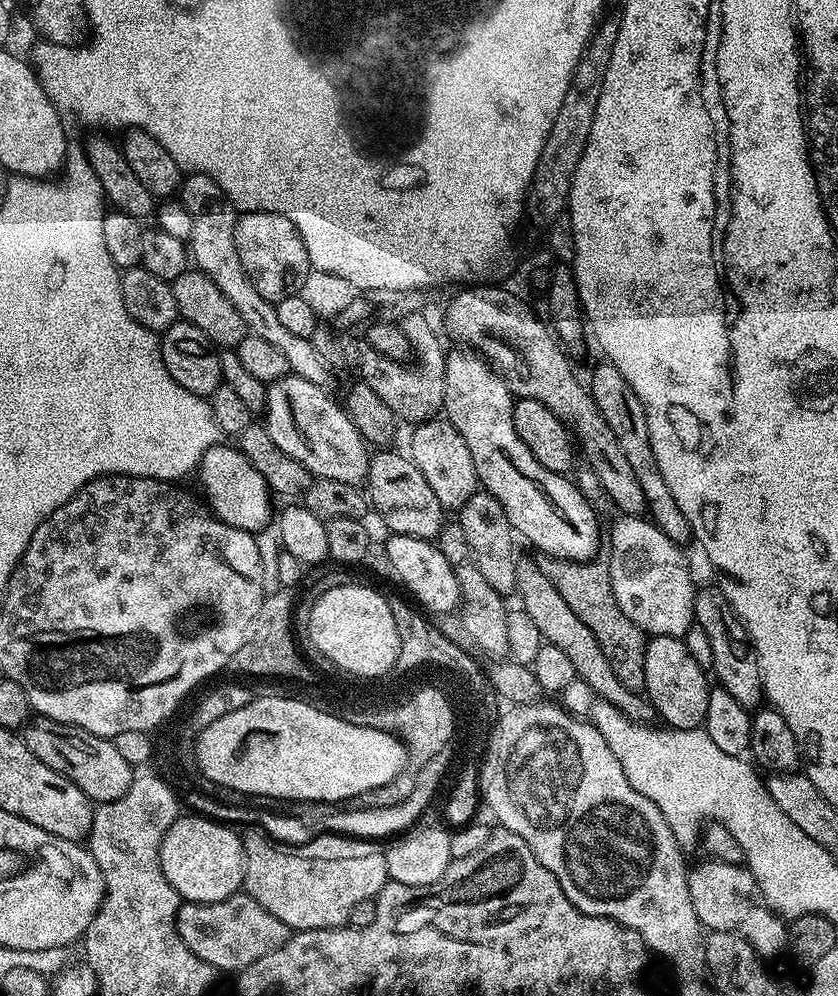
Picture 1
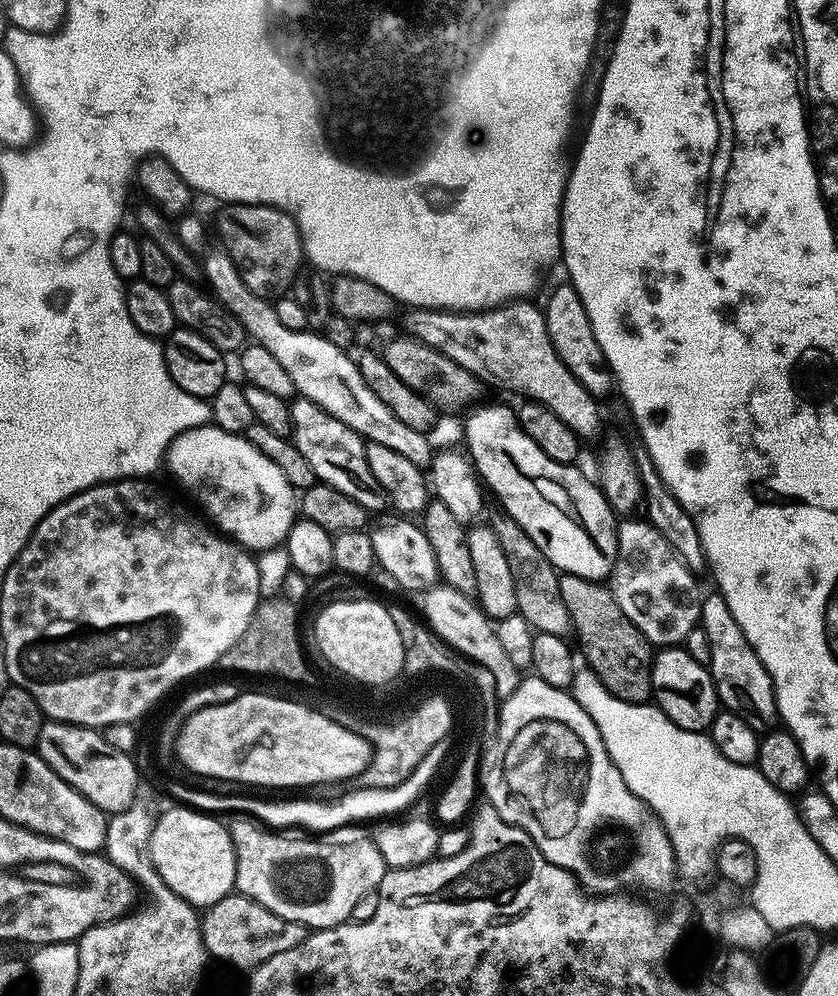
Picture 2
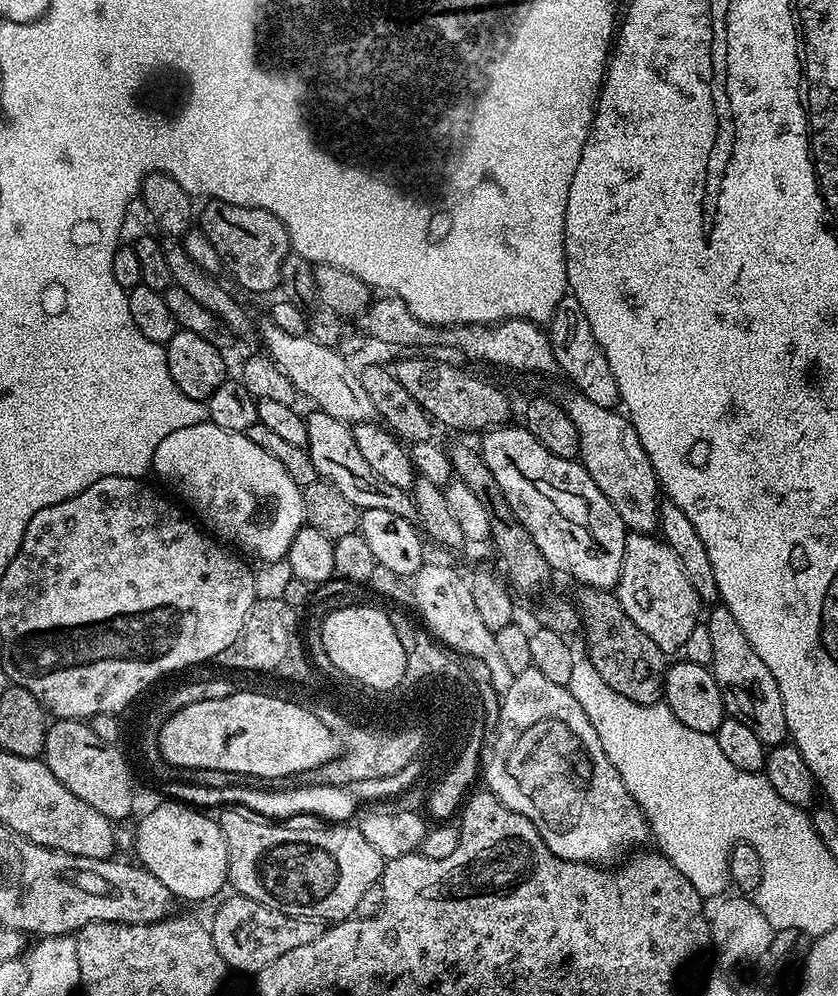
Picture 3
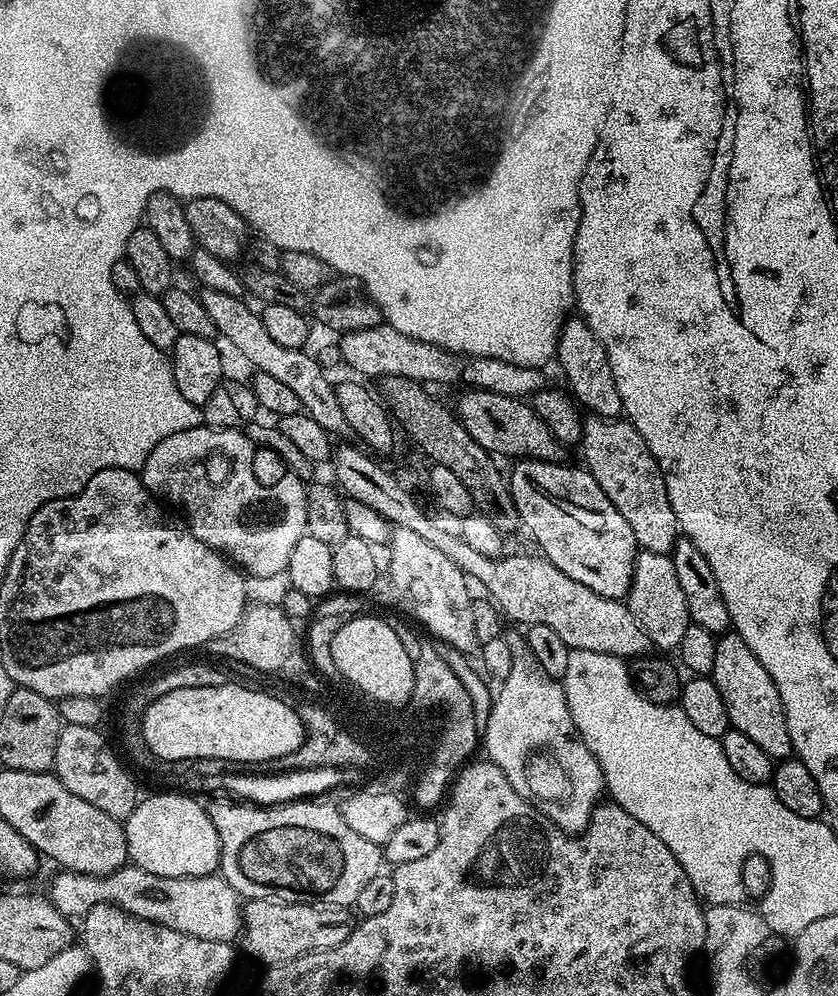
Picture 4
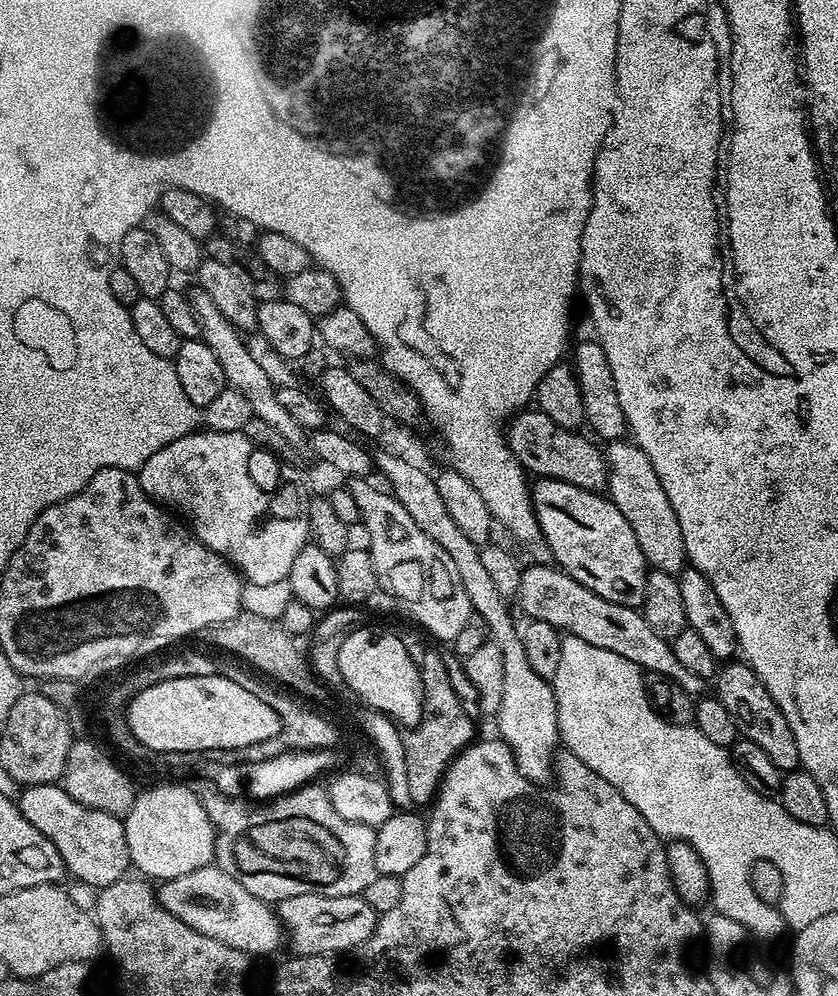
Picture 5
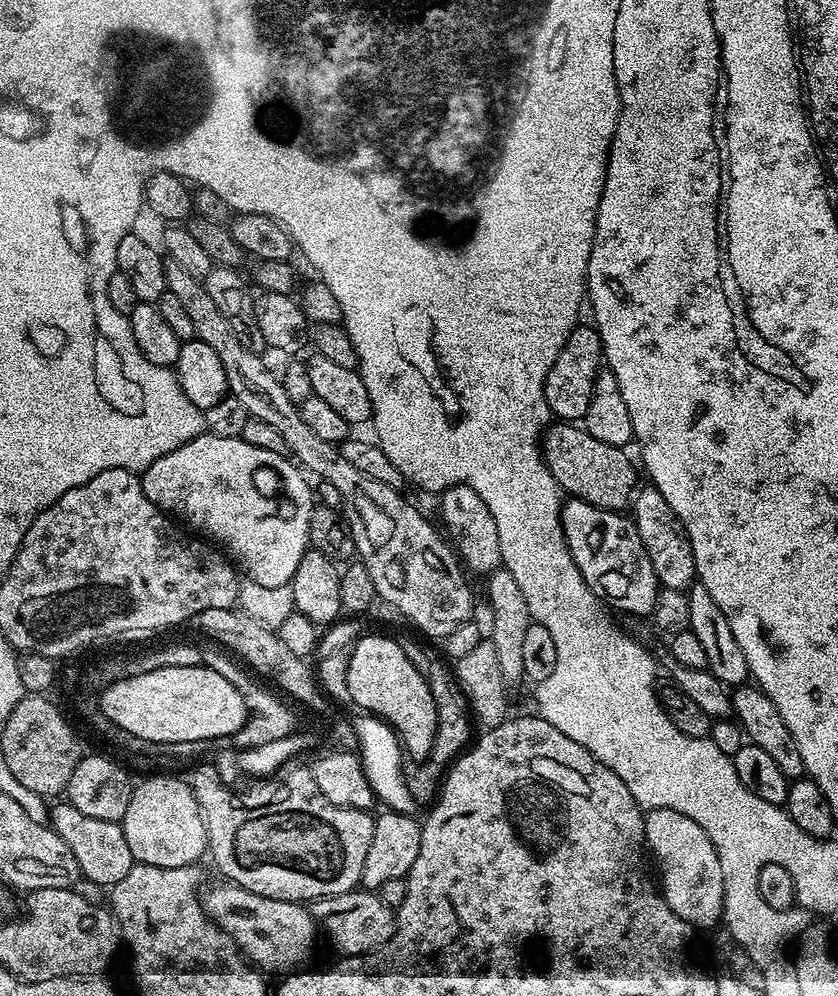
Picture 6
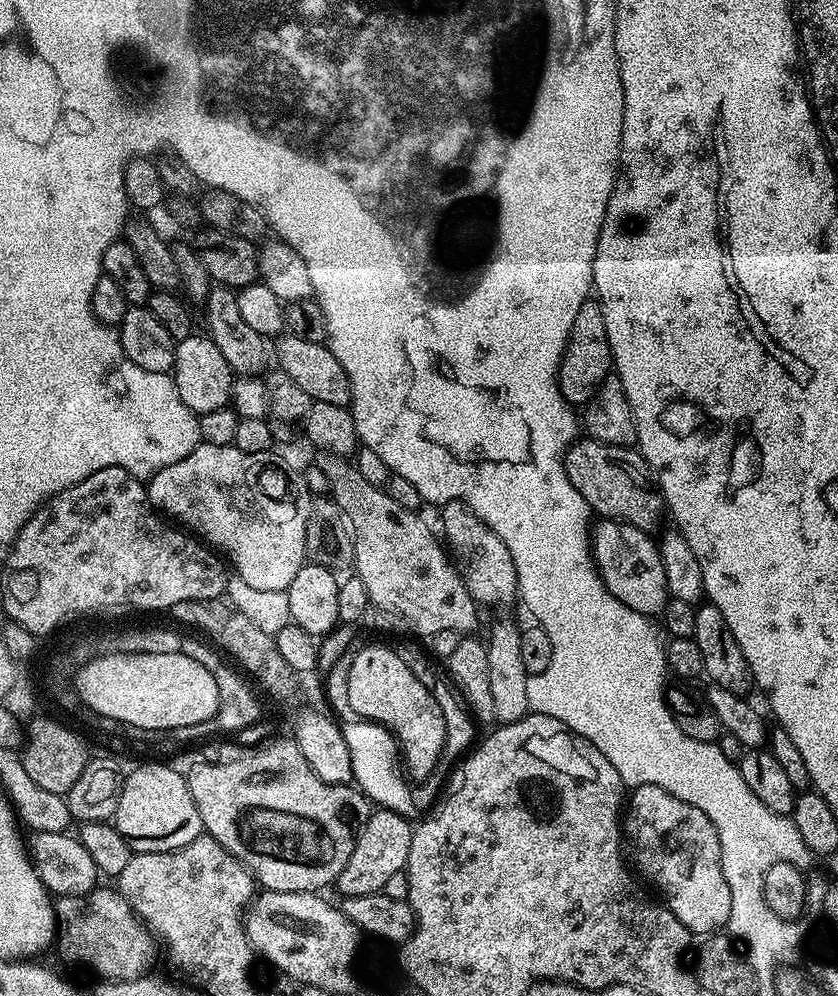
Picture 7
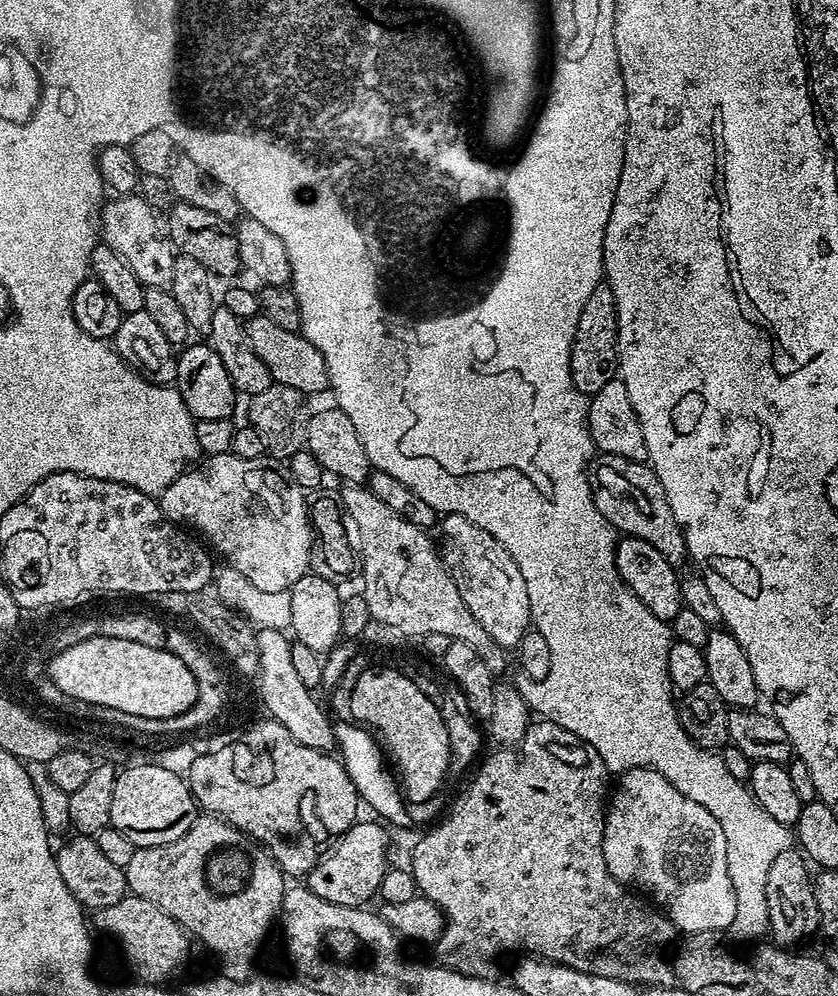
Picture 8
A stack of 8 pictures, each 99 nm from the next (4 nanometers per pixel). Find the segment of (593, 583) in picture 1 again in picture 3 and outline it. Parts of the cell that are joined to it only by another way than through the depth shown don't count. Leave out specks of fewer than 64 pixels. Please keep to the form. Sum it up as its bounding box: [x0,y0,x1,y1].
[574,586,670,703]

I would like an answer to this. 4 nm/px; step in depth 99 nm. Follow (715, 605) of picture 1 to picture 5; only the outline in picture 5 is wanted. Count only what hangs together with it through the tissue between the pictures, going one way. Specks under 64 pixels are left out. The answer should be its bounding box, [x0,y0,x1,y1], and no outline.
[714,662,800,773]

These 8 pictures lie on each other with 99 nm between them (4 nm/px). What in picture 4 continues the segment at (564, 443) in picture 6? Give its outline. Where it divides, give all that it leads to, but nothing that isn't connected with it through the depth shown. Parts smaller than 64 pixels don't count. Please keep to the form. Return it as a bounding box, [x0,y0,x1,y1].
[454,390,565,462]

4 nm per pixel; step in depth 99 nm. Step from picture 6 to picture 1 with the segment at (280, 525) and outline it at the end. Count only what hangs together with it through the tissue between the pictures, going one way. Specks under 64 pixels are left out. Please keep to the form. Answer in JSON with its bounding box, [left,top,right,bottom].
[198,442,274,533]

